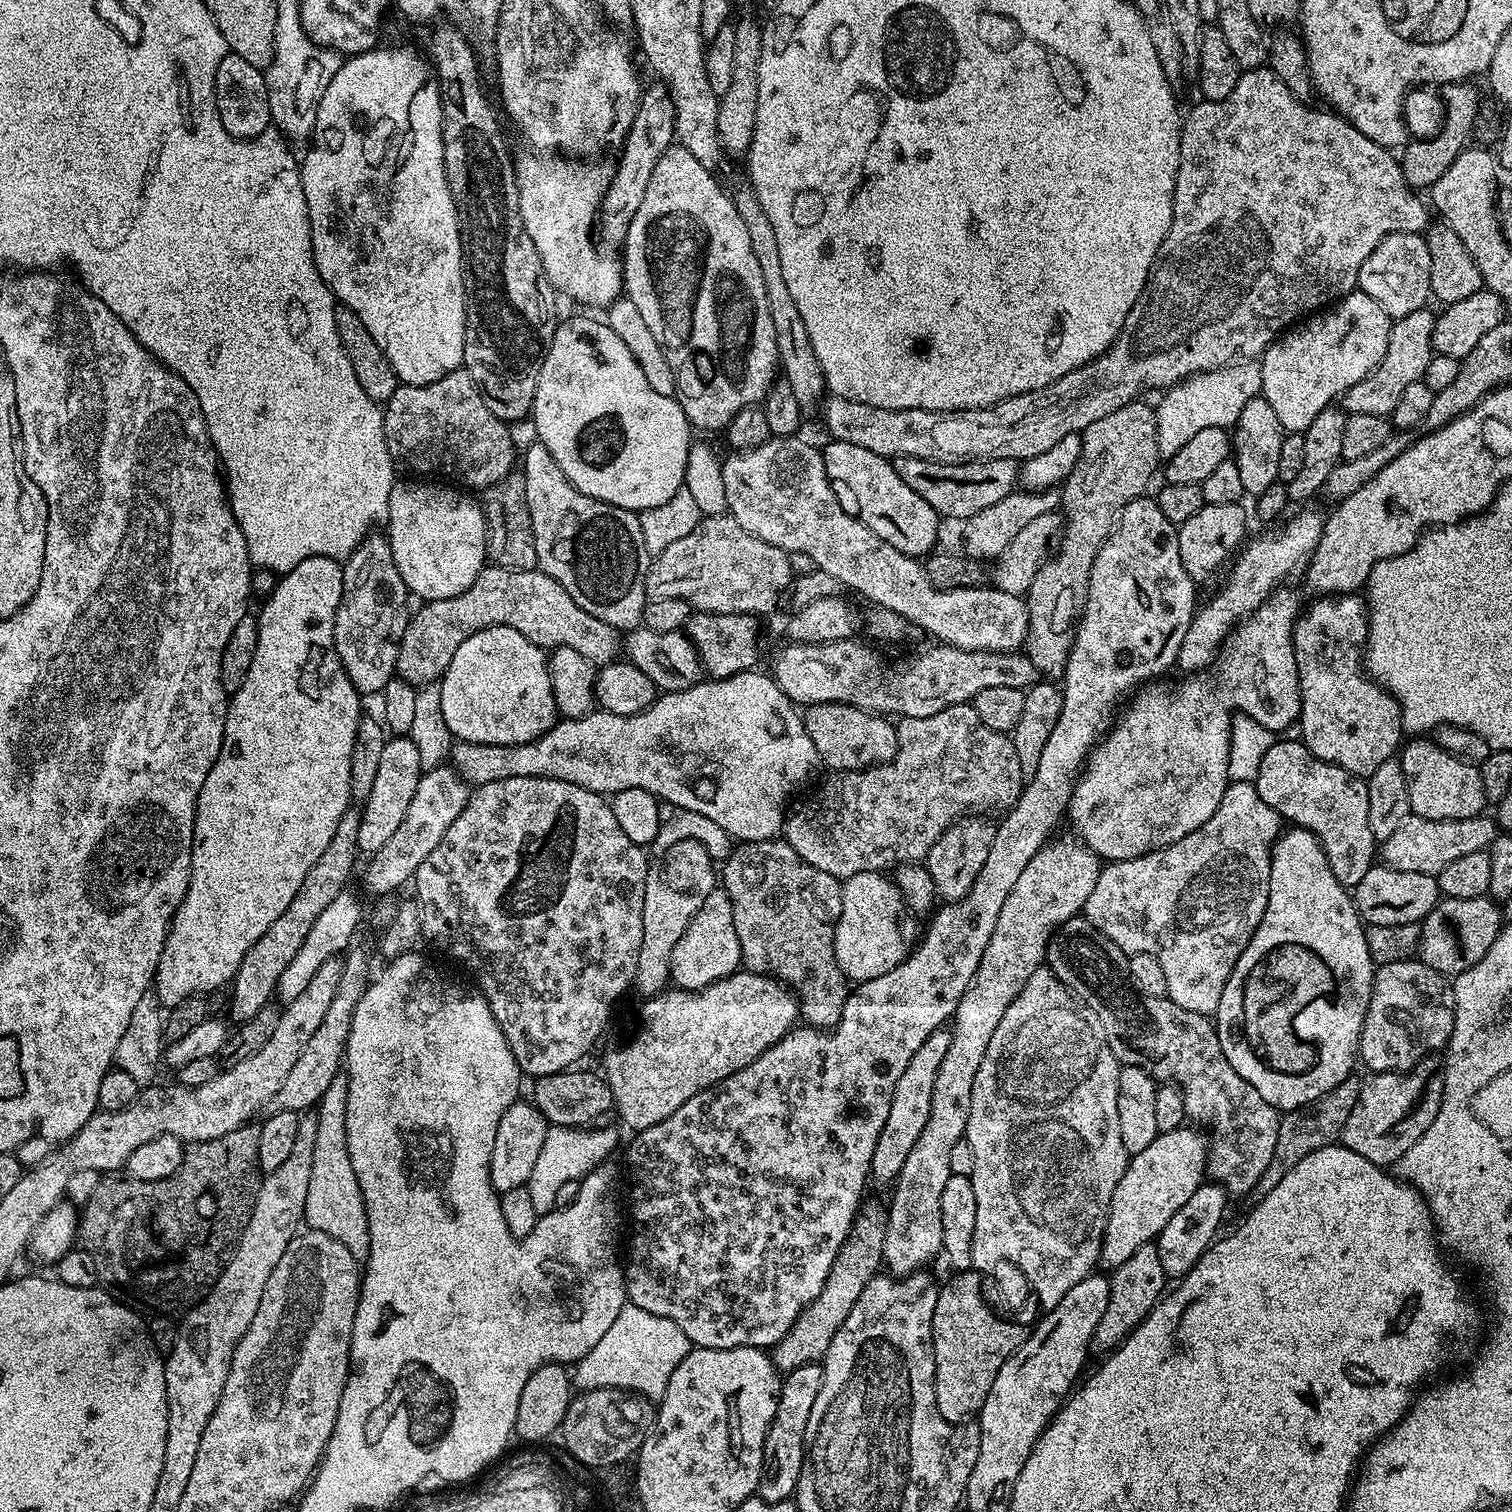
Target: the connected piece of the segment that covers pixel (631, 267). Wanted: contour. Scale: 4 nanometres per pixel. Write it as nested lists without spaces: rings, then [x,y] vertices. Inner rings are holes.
[[[679,146],[668,148],[658,158],[658,166],[654,166],[654,174],[650,174],[650,182],[646,185],[646,194],[642,194],[642,202],[634,214],[628,227],[628,233],[622,243],[622,271],[624,274],[623,291],[627,299],[638,306],[642,319],[650,334],[654,334],[658,346],[662,346],[662,354],[666,354],[666,362],[670,362],[670,370],[674,370],[676,390],[674,399],[680,403],[680,409],[686,414],[689,425],[693,429],[701,428],[704,432],[716,432],[727,429],[728,423],[738,414],[738,410],[763,405],[768,391],[778,378],[780,355],[778,342],[774,338],[774,322],[770,318],[770,302],[766,302],[766,282],[762,282],[762,270],[758,267],[758,258],[754,258],[754,249],[750,247],[750,234],[742,222],[736,209],[736,201],[731,195],[724,193],[724,188],[715,180],[713,169],[702,166],[690,150]]]

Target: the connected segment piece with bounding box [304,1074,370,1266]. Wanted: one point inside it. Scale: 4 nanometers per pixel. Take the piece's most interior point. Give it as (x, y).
(335, 1205)

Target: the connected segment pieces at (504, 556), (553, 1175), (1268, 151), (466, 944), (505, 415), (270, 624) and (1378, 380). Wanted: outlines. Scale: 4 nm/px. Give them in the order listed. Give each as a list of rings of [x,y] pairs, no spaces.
[[[513,470],[504,480],[483,489],[482,507],[484,525],[488,527],[487,559],[498,568],[533,571],[537,567],[536,551],[523,471]]]
[[[589,1126],[587,1128],[557,1128],[549,1127],[546,1134],[546,1142],[542,1142],[542,1151],[538,1154],[538,1163],[534,1165],[534,1171],[530,1174],[526,1185],[530,1194],[530,1202],[534,1202],[534,1210],[538,1214],[548,1214],[556,1208],[558,1190],[566,1182],[575,1180],[583,1181],[584,1177],[591,1176],[592,1171],[609,1159],[608,1156],[616,1148],[616,1132],[612,1128],[600,1128],[604,1126]]]
[[[1267,66],[1259,68],[1250,68],[1241,71],[1238,82],[1234,86],[1234,90],[1230,90],[1227,100],[1206,100],[1201,99],[1200,105],[1197,108],[1192,108],[1182,120],[1180,129],[1180,161],[1178,162],[1178,174],[1176,175],[1176,185],[1174,186],[1174,198],[1172,199],[1172,221],[1170,222],[1170,230],[1166,234],[1166,238],[1162,242],[1162,246],[1158,250],[1158,254],[1154,258],[1152,268],[1148,272],[1148,281],[1144,283],[1144,288],[1138,294],[1138,298],[1134,302],[1134,306],[1130,310],[1130,314],[1126,318],[1126,322],[1122,326],[1122,330],[1116,335],[1116,342],[1105,350],[1101,356],[1096,357],[1088,364],[1082,365],[1081,368],[1070,370],[1070,374],[1066,374],[1062,378],[1058,378],[1052,384],[1042,386],[1038,390],[1030,390],[1023,392],[1017,396],[1006,398],[1002,402],[992,404],[989,408],[971,408],[970,410],[950,410],[943,412],[942,410],[886,410],[878,406],[870,406],[862,402],[854,402],[850,398],[842,398],[841,396],[829,395],[823,401],[822,409],[824,408],[824,424],[828,427],[828,436],[833,440],[841,440],[842,442],[854,442],[854,446],[866,446],[866,450],[874,450],[874,454],[879,456],[887,456],[895,458],[898,456],[909,456],[910,458],[922,458],[926,462],[938,462],[939,464],[964,464],[967,460],[997,460],[998,458],[1006,458],[1007,460],[1015,460],[1023,462],[1034,458],[1034,454],[1046,454],[1046,450],[1050,450],[1050,446],[1054,446],[1061,438],[1066,438],[1066,434],[1074,434],[1075,432],[1083,432],[1086,426],[1090,426],[1090,422],[1098,422],[1098,418],[1106,418],[1106,414],[1114,414],[1114,410],[1118,410],[1122,406],[1133,403],[1133,400],[1143,388],[1168,388],[1171,384],[1179,385],[1181,382],[1188,379],[1189,376],[1194,376],[1198,372],[1207,373],[1210,370],[1219,368],[1227,369],[1227,364],[1232,364],[1235,360],[1240,360],[1243,356],[1259,357],[1265,352],[1272,343],[1285,330],[1291,329],[1301,318],[1307,317],[1309,314],[1315,313],[1317,310],[1323,309],[1325,306],[1331,305],[1333,302],[1341,300],[1346,293],[1353,291],[1360,283],[1360,271],[1362,270],[1362,262],[1366,262],[1366,258],[1370,258],[1370,254],[1374,250],[1374,246],[1378,246],[1378,242],[1382,242],[1382,238],[1386,238],[1395,232],[1418,232],[1423,233],[1429,227],[1430,219],[1428,220],[1428,212],[1430,216],[1430,208],[1427,203],[1424,204],[1419,200],[1417,193],[1408,187],[1408,183],[1404,180],[1404,175],[1400,169],[1400,161],[1389,149],[1378,146],[1378,142],[1370,142],[1370,138],[1366,138],[1366,134],[1362,134],[1356,129],[1353,124],[1344,119],[1343,116],[1333,114],[1331,111],[1323,110],[1324,112],[1315,112],[1305,101],[1296,100],[1294,94],[1290,94],[1290,90],[1286,90],[1286,86],[1282,82],[1282,78],[1278,78],[1278,74],[1274,74],[1272,69]]]
[[[502,778],[502,782],[486,782],[469,795],[466,806],[442,834],[442,842],[426,854],[414,877],[414,899],[420,905],[421,937],[440,948],[445,948],[460,964],[465,964],[476,975],[475,987],[490,1006],[506,1042],[525,1077],[535,1078],[567,1072],[596,1044],[604,1032],[616,999],[627,988],[633,987],[638,966],[638,950],[642,946],[642,898],[646,890],[646,874],[650,856],[641,845],[630,842],[612,813],[612,805],[599,792],[582,790],[570,782],[554,778]]]
[[[440,24],[432,32],[428,40],[429,48],[426,51],[436,78],[440,82],[440,101],[444,111],[444,125],[442,126],[442,138],[444,139],[444,169],[446,170],[446,182],[450,186],[450,194],[454,198],[454,206],[460,223],[460,241],[464,251],[464,363],[463,368],[468,371],[470,378],[480,387],[480,393],[484,396],[486,406],[490,406],[490,414],[494,414],[499,420],[515,422],[529,419],[532,403],[534,402],[534,390],[538,386],[538,374],[544,365],[544,355],[552,345],[552,339],[556,333],[558,315],[556,316],[556,304],[552,301],[554,289],[544,276],[544,267],[538,258],[538,250],[534,250],[534,242],[530,242],[530,234],[526,234],[526,226],[522,222],[522,214],[518,206],[518,186],[516,185],[516,173],[514,171],[513,153],[508,153],[508,144],[500,133],[500,124],[496,121],[496,112],[488,102],[478,78],[480,72],[476,62],[476,54],[468,45],[468,40],[450,24]]]
[[[325,556],[306,558],[294,566],[294,570],[283,573],[280,580],[272,588],[268,601],[261,606],[256,616],[258,622],[258,646],[254,650],[254,658],[250,662],[250,670],[238,686],[236,692],[231,693],[228,701],[228,713],[226,714],[226,726],[222,738],[222,750],[210,766],[210,774],[206,774],[206,782],[202,782],[202,794],[198,794],[198,806],[196,807],[196,821],[194,822],[194,838],[192,839],[192,869],[190,870],[190,882],[186,890],[186,898],[182,898],[182,906],[172,919],[172,925],[168,927],[168,937],[162,946],[160,961],[156,967],[154,989],[157,998],[165,1009],[178,1006],[186,998],[197,994],[209,994],[215,988],[231,985],[236,970],[242,964],[251,947],[255,945],[262,934],[269,929],[270,924],[277,921],[278,916],[286,910],[293,901],[294,894],[298,892],[302,880],[306,878],[314,862],[325,853],[330,838],[337,829],[338,820],[344,811],[350,807],[352,795],[350,794],[350,758],[354,754],[354,738],[358,734],[360,717],[361,693],[350,682],[346,670],[336,653],[334,642],[334,630],[328,630],[328,604],[340,604],[336,597],[336,571],[342,567],[341,561]]]
[[[1428,306],[1419,308],[1414,310],[1414,314],[1406,314],[1406,318],[1393,323],[1390,343],[1386,345],[1386,354],[1382,354],[1382,362],[1378,362],[1378,366],[1374,366],[1374,370],[1366,374],[1362,382],[1344,391],[1342,407],[1345,413],[1391,417],[1394,406],[1398,406],[1398,397],[1406,391],[1406,386],[1410,386],[1410,382],[1423,380],[1426,366],[1434,355],[1432,335],[1436,316],[1430,309]]]

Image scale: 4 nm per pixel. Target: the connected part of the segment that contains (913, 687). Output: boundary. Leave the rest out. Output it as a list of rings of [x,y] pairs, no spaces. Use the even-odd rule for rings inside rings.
[[[853,638],[825,644],[788,642],[777,654],[770,675],[797,706],[833,702],[852,704],[855,708],[891,714],[896,718],[930,718],[930,714],[938,714],[938,710],[969,703],[982,690],[990,690],[990,686],[1027,690],[1041,679],[1034,662],[1020,650],[983,652],[937,643],[936,648],[926,649],[909,664],[892,665],[887,664],[874,649],[859,644],[858,640]]]

